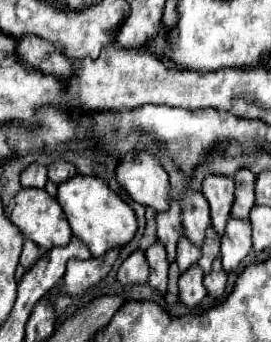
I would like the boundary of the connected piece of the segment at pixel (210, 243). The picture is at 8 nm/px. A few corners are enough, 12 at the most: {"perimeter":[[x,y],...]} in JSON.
{"perimeter":[[210,227],[198,267],[210,273],[212,261],[220,257],[220,237]]}

